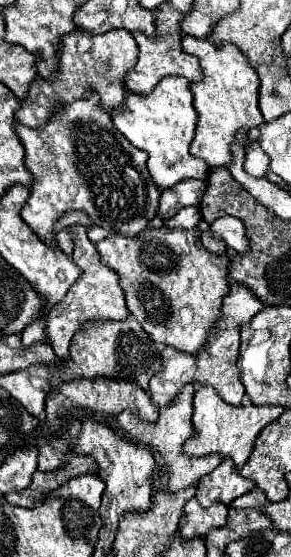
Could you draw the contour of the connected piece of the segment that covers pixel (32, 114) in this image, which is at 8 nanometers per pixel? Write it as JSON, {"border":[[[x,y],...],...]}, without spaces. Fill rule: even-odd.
{"border":[[[74,29],[62,35],[58,49],[58,65],[60,65],[58,71],[48,79],[36,77],[32,85],[28,85],[28,93],[20,101],[20,107],[16,111],[16,121],[38,129],[48,121],[56,105],[70,103],[80,97],[88,97],[86,89],[94,89],[100,95],[100,103],[106,111],[116,109],[124,101],[124,75],[130,71],[124,67],[126,65],[134,67],[136,57],[138,57],[136,41],[132,33],[126,29],[112,29],[110,33],[102,33],[102,35]]]}

